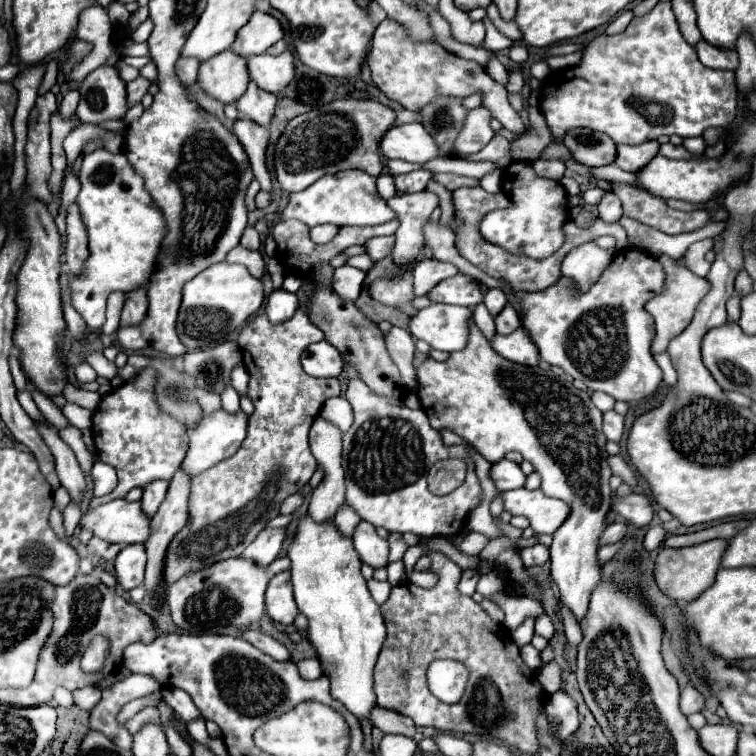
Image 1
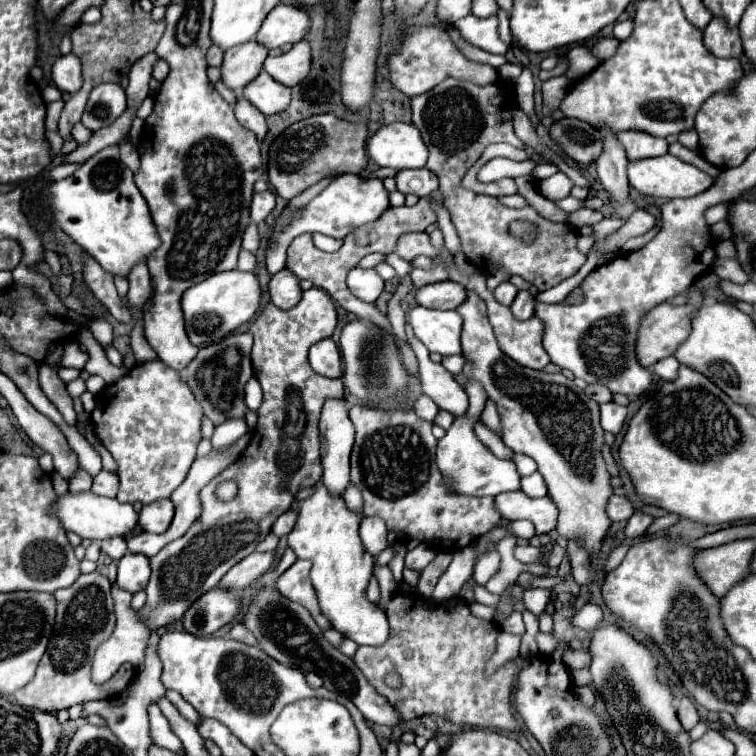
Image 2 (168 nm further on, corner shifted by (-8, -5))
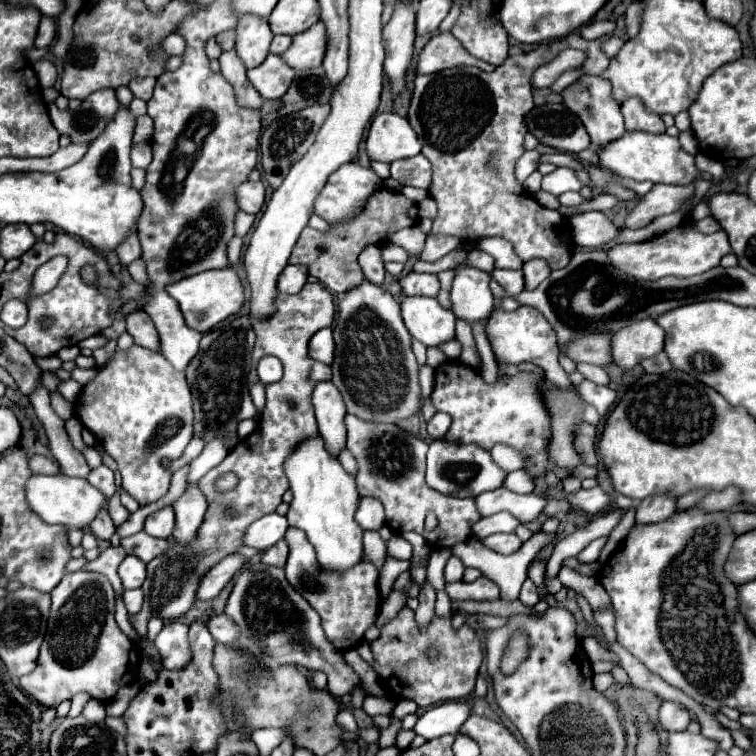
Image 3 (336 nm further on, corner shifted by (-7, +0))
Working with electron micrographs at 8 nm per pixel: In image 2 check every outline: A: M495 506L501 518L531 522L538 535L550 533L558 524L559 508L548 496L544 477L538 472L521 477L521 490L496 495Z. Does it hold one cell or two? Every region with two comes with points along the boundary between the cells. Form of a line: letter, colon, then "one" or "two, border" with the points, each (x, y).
A: two, border (520, 490), (523, 490), (532, 497), (547, 496)

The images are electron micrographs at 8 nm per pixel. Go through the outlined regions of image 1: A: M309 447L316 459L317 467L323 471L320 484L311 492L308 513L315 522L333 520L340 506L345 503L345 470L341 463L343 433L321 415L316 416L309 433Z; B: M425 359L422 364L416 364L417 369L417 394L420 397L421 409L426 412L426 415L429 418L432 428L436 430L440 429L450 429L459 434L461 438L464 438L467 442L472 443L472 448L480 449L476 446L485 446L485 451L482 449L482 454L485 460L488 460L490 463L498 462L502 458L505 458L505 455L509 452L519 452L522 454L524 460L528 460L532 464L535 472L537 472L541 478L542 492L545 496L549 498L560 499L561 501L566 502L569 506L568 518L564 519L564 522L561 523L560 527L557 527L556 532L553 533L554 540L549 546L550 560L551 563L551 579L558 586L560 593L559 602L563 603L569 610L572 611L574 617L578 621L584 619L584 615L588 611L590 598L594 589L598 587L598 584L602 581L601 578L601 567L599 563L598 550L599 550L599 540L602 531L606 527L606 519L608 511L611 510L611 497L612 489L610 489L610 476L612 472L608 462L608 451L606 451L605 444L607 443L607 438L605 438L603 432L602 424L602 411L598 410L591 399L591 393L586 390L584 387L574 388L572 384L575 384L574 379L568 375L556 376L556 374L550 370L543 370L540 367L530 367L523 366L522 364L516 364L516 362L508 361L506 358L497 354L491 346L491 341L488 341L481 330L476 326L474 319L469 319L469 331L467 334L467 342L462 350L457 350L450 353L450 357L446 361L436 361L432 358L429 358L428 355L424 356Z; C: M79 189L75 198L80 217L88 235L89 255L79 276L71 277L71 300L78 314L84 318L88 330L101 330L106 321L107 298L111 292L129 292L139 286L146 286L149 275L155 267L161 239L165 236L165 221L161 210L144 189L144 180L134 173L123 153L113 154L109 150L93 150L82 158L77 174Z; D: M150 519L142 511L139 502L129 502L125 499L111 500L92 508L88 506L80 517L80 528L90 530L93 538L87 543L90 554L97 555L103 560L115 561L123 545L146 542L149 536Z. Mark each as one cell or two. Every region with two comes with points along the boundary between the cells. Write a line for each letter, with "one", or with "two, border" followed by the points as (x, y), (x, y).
A: one
B: one
C: one
D: two, border (94, 537), (97, 536), (108, 542), (122, 545)

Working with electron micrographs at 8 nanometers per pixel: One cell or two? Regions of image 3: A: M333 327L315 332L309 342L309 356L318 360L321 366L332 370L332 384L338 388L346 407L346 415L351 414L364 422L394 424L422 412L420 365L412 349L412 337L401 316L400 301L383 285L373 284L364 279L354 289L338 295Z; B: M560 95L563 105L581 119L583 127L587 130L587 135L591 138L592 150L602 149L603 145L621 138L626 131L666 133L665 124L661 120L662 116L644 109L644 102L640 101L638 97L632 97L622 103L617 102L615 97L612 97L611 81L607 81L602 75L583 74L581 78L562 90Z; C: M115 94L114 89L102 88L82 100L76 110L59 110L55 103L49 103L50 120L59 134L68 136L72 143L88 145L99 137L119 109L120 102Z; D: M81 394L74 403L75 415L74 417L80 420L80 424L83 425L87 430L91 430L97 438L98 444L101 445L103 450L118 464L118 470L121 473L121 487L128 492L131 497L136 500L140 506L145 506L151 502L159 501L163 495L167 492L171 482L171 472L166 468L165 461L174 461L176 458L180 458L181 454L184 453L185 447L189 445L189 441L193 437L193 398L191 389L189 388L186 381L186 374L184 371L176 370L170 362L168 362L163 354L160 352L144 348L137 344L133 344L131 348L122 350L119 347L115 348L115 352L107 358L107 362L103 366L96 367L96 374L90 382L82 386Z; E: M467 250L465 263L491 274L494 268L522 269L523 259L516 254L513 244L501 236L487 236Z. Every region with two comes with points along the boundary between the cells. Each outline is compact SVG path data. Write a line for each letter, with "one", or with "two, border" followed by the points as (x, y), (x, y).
A: two, border (332, 327), (331, 333), (334, 341), (334, 350), (332, 361), (327, 366)
B: two, border (621, 103), (620, 112), (626, 130)
C: one
D: one
E: two, border (475, 247), (490, 255), (494, 260), (494, 267)

